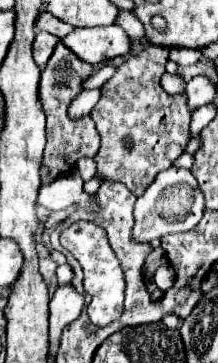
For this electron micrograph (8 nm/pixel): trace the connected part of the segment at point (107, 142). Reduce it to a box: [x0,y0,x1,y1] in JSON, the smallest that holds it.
[89,43,191,197]

